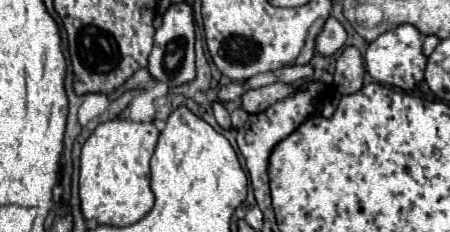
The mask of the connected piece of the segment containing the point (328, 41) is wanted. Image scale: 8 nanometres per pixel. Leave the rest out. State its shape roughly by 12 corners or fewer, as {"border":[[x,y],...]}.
{"border":[[330,17],[316,39],[316,51],[332,55],[346,43],[346,29]]}

